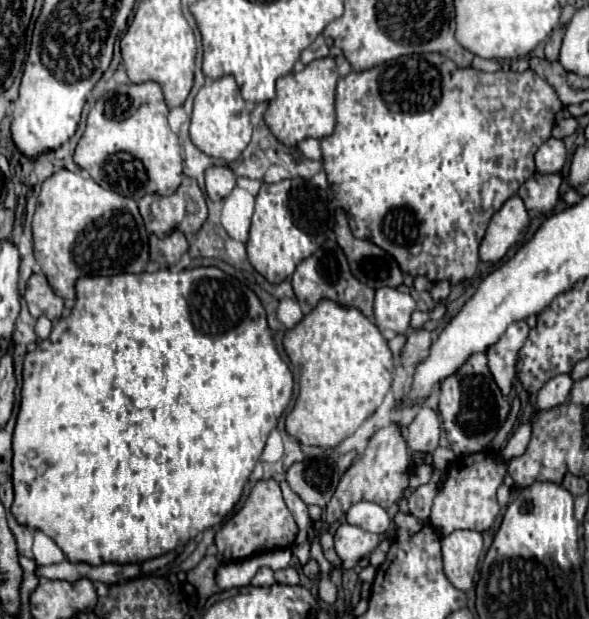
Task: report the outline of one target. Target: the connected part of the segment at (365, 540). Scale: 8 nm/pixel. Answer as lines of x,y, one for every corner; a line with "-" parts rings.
342,524
334,534
334,548
342,558
342,568
352,568
362,556
370,554
380,544
378,534
370,534
352,524

